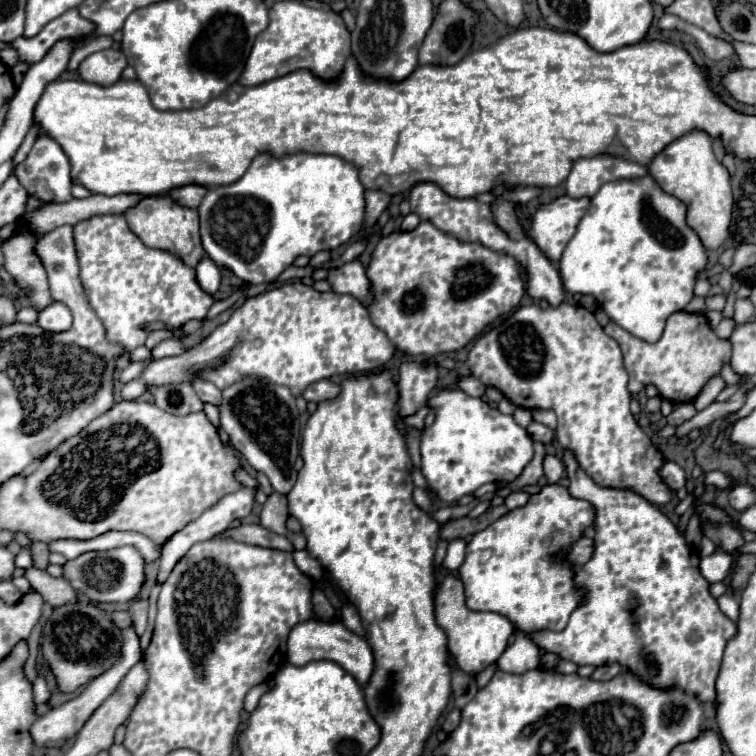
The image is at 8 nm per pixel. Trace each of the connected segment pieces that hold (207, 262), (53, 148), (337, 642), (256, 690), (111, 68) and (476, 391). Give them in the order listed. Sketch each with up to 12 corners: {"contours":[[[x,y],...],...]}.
{"contours":[[[206,256],[196,266],[196,280],[208,294],[220,286],[220,268]],[[48,134],[14,174],[44,202],[72,200],[70,160]],[[308,620],[288,638],[288,662],[332,660],[364,686],[370,644],[342,622]],[[268,683],[255,686],[244,700],[244,709],[251,713],[267,691]],[[100,50],[80,62],[84,82],[108,86],[126,68],[122,50]],[[474,376],[460,378],[458,388],[468,396],[482,396],[484,384]]]}

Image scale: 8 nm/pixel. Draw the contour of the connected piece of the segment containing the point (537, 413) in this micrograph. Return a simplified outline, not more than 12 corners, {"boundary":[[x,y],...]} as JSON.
{"boundary":[[532,410],[536,422],[556,428],[552,410]]}

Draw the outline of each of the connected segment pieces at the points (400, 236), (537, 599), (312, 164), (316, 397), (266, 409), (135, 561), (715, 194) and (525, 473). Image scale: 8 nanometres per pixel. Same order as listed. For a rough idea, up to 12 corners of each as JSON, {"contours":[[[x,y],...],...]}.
{"contours":[[[422,220],[376,244],[372,322],[458,352],[520,306],[520,264]],[[546,484],[476,532],[470,610],[560,632],[586,602],[566,558],[596,508]],[[338,156],[254,158],[200,208],[202,246],[248,284],[360,232]],[[320,380],[302,392],[306,400],[334,398],[340,392],[336,380]],[[246,376],[222,390],[220,426],[276,492],[296,482],[292,392]],[[134,546],[86,552],[64,578],[92,602],[136,600],[146,560]],[[706,132],[666,146],[648,166],[686,204],[706,250],[728,238],[734,197]],[[538,444],[532,462],[508,488],[516,492],[542,478],[544,444]]]}

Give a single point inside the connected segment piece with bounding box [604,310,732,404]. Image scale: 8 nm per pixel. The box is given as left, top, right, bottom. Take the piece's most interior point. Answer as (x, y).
(689, 354)

